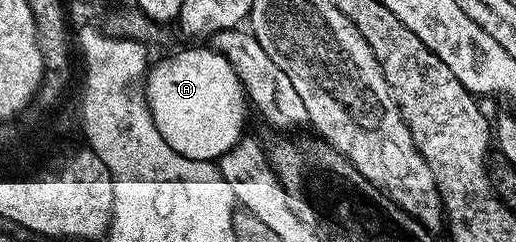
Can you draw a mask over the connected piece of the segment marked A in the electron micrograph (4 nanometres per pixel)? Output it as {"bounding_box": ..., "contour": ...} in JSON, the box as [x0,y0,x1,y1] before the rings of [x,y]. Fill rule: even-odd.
{"bounding_box":[145,48,247,162],"contour":[[[206,48],[206,50],[185,50],[182,54],[175,55],[174,58],[163,59],[158,66],[150,65],[145,75],[145,99],[147,100],[148,110],[153,117],[153,126],[159,128],[159,136],[162,142],[169,143],[169,149],[179,152],[184,158],[190,158],[196,162],[213,162],[214,160],[219,160],[228,150],[233,149],[246,133],[245,106],[247,110],[247,99],[245,89],[239,80],[239,76],[235,76],[235,72],[231,68],[231,64],[228,60],[212,48]]]}

